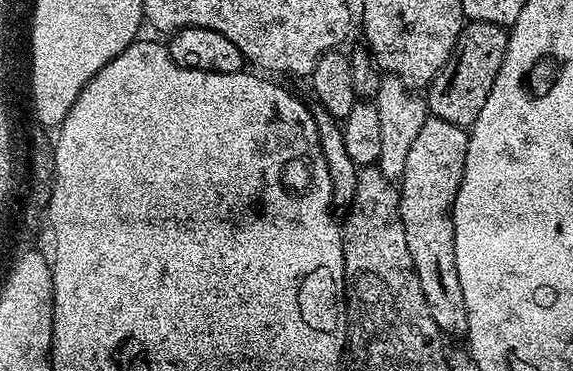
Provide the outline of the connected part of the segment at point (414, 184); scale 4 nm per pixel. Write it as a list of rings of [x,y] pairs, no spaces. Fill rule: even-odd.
[[[426,117],[423,128],[419,128],[419,133],[415,135],[414,142],[411,143],[411,149],[407,152],[407,168],[403,168],[403,176],[399,179],[399,193],[401,196],[401,223],[403,224],[403,232],[407,232],[407,252],[411,252],[411,264],[415,268],[415,272],[419,276],[419,288],[423,288],[423,300],[427,300],[427,309],[431,312],[431,320],[435,320],[435,324],[440,328],[442,335],[453,338],[464,339],[469,332],[467,324],[467,300],[463,300],[463,284],[459,284],[459,268],[455,268],[455,228],[453,227],[453,205],[455,204],[455,196],[461,187],[463,180],[463,168],[467,164],[467,144],[469,143],[469,132],[466,127],[456,126],[455,124],[447,124],[447,120],[439,120],[438,118]]]

